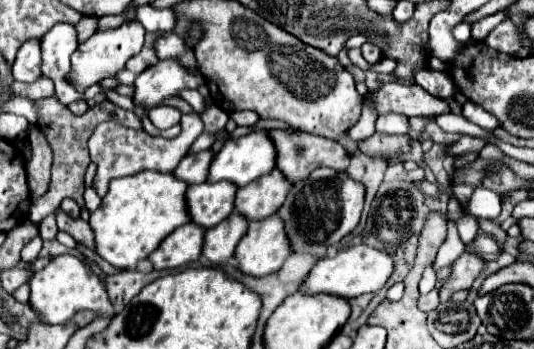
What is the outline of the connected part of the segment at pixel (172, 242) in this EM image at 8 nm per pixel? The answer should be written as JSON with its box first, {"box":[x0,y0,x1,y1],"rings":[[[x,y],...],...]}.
{"box":[149,224,205,270],"rings":[[[183,224],[161,242],[149,256],[155,270],[173,270],[195,262],[201,256],[201,238],[205,230],[195,224]]]}

